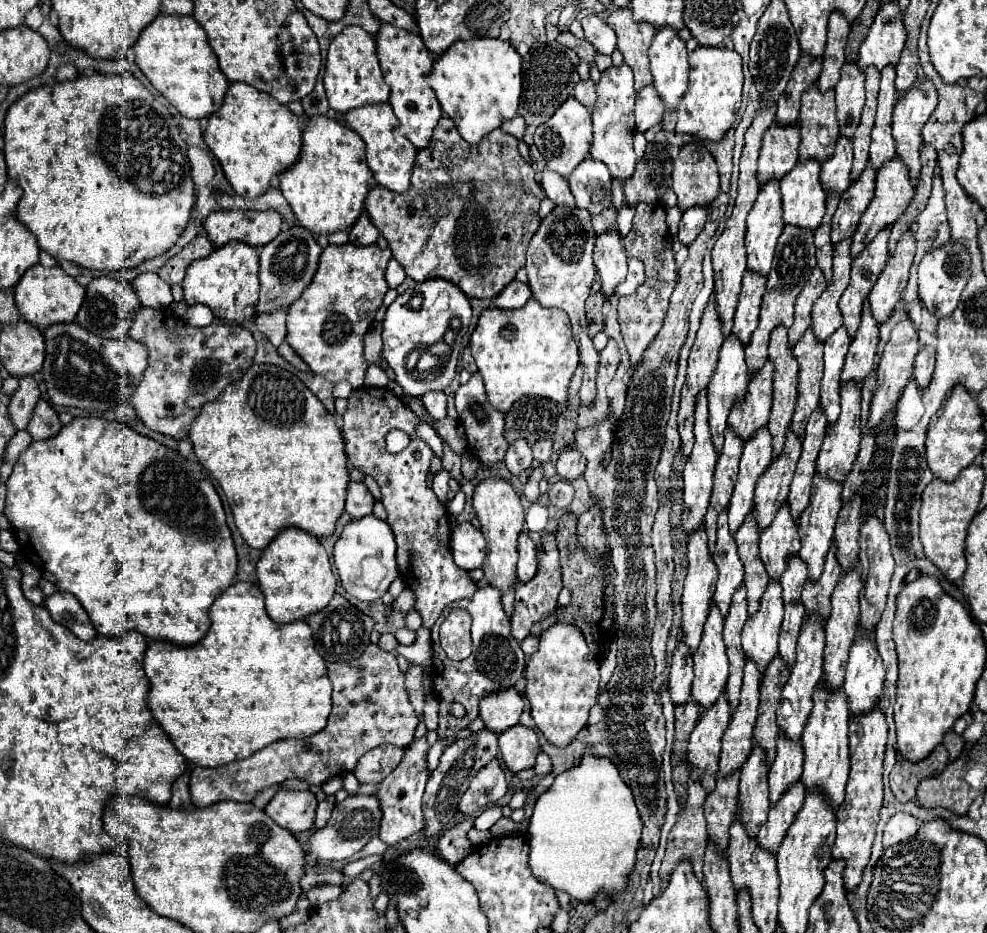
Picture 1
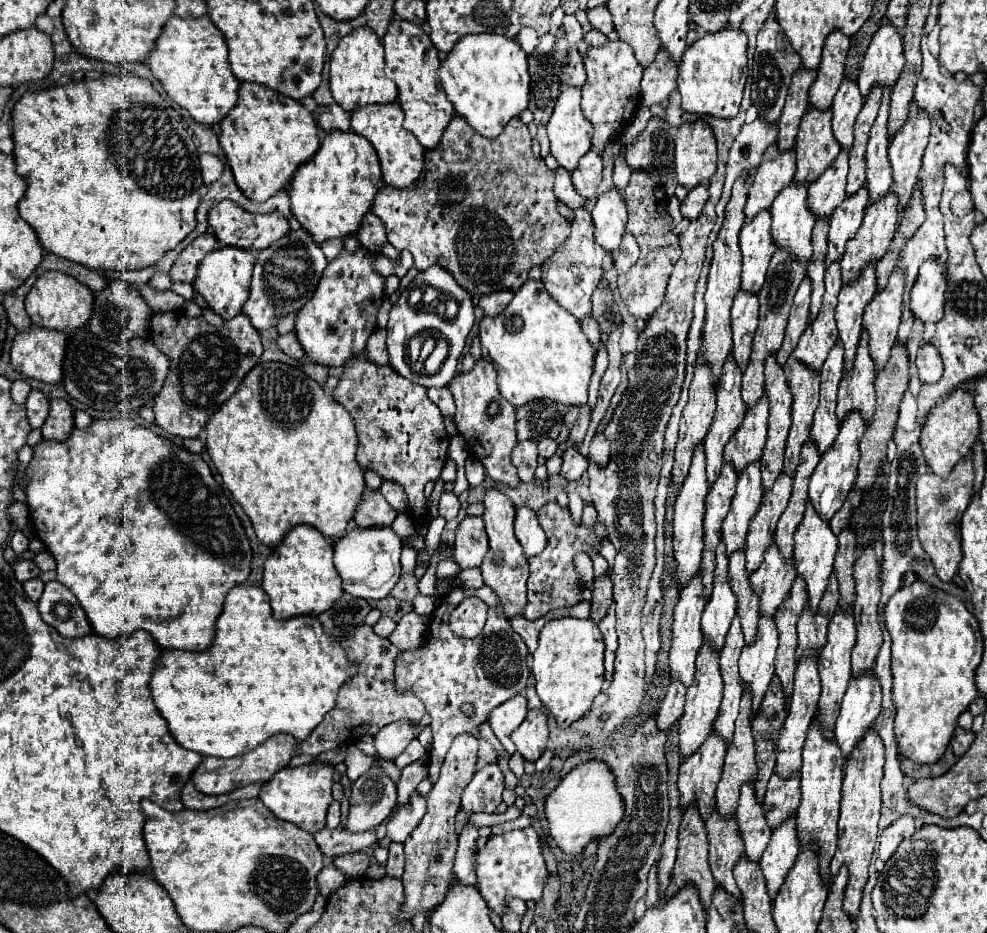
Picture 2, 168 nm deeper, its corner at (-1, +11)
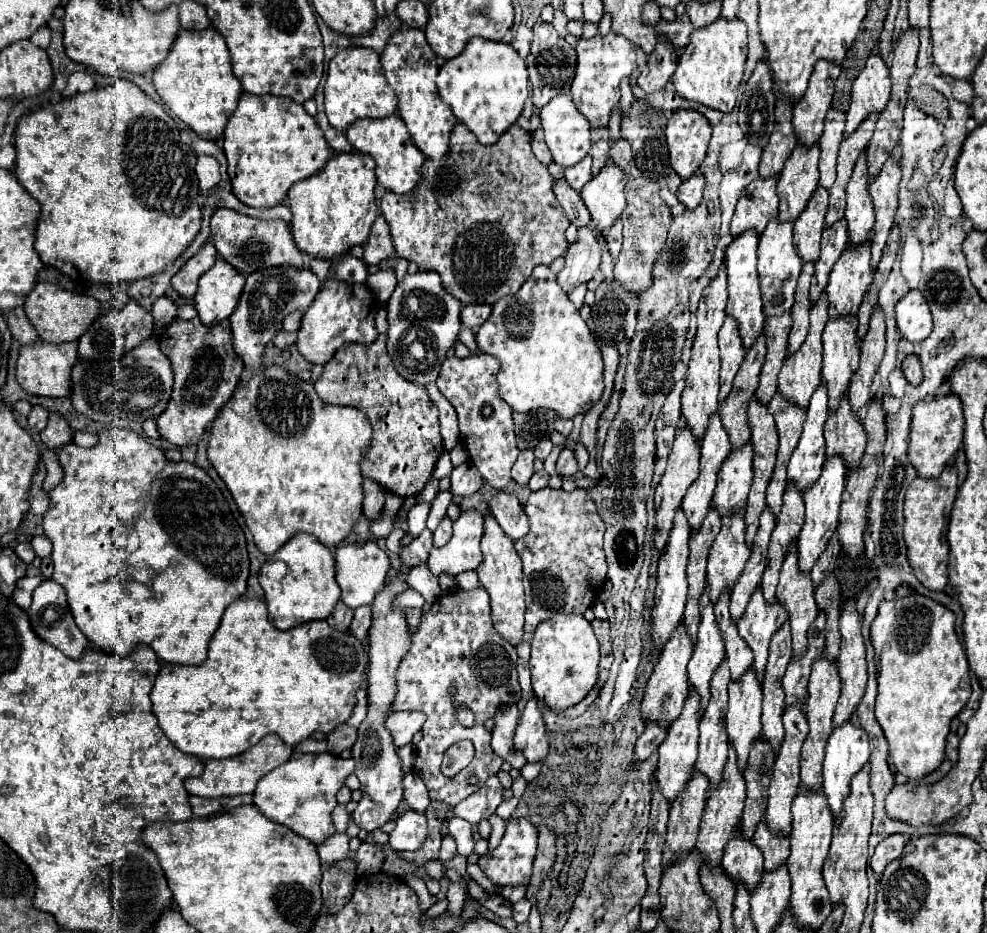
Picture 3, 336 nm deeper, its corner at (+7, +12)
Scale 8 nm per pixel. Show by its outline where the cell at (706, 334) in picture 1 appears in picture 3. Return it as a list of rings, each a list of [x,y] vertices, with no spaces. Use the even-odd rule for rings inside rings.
[[[680,428],[678,434],[676,434],[676,440],[674,440],[670,458],[668,458],[666,472],[664,472],[662,480],[660,480],[660,484],[656,486],[656,532],[654,532],[654,546],[658,548],[660,554],[664,554],[664,546],[668,544],[670,530],[674,526],[674,514],[676,514],[676,510],[678,510],[678,506],[680,506],[686,490],[688,490],[688,486],[696,480],[698,462],[700,462],[700,446],[698,446],[698,442],[690,434],[690,430]]]

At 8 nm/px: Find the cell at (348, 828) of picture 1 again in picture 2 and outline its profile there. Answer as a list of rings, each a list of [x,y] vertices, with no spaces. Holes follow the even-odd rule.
[[[366,773],[352,785],[350,811],[344,823],[344,831],[362,833],[376,829],[384,819],[390,817],[396,805],[396,785],[386,775]]]

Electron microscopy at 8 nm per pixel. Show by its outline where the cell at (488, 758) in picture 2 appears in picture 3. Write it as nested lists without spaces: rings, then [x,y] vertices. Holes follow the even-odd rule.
[[[476,588],[470,592],[446,592],[422,616],[418,632],[412,634],[410,652],[404,656],[396,674],[398,692],[392,710],[422,710],[428,716],[422,728],[424,738],[416,748],[414,772],[424,780],[432,800],[456,806],[460,800],[468,798],[500,770],[502,758],[492,752],[492,734],[486,730],[484,722],[488,718],[494,718],[496,710],[502,704],[516,704],[520,700],[516,660],[516,648],[510,646],[504,638],[500,638],[500,634],[492,626],[488,610],[488,592],[484,588]],[[452,684],[456,684],[454,696],[450,696],[448,692]],[[458,706],[474,712],[476,718],[472,726],[464,726],[456,720],[454,712]],[[460,740],[470,740],[476,748],[476,756],[456,776],[456,780],[452,780],[442,776],[440,762],[444,752]],[[470,774],[478,776],[478,784],[468,784]]]

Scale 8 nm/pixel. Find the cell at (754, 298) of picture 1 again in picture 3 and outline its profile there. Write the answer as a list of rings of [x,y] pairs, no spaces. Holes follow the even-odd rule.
[[[726,316],[720,332],[718,332],[718,346],[720,346],[720,360],[722,360],[722,370],[720,370],[720,402],[726,400],[726,396],[732,390],[732,380],[744,360],[744,348],[738,336],[738,326],[732,316]]]

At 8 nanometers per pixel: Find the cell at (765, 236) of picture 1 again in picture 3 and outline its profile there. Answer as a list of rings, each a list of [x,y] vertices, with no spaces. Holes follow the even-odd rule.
[[[748,230],[742,236],[738,236],[726,250],[726,274],[728,274],[728,292],[730,292],[726,314],[736,318],[744,350],[750,350],[750,346],[762,334],[762,326],[764,326],[760,280],[756,274],[756,248],[758,248],[758,236],[752,230]]]

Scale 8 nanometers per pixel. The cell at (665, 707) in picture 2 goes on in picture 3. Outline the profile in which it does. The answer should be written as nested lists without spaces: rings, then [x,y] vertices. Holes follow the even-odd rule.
[[[648,722],[644,734],[642,734],[642,736],[638,738],[638,742],[636,742],[634,762],[644,762],[644,760],[648,760],[648,758],[652,756],[652,752],[658,750],[658,746],[662,744],[664,738],[666,738],[666,730],[660,728],[658,724]]]

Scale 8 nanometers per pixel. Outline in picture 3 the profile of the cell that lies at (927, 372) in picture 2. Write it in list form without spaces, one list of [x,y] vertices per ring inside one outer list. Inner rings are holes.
[[[914,354],[906,356],[906,360],[902,362],[902,372],[904,372],[906,380],[908,380],[912,386],[916,386],[916,384],[922,382],[922,366],[920,366],[920,360],[918,360]]]

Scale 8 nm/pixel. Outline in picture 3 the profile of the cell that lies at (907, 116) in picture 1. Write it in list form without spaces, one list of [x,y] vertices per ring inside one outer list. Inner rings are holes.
[[[888,158],[878,178],[870,184],[870,198],[876,210],[876,222],[870,238],[870,250],[872,250],[872,272],[876,272],[876,266],[882,256],[882,248],[888,240],[890,228],[894,224],[894,214],[898,208],[898,182],[900,182],[900,164]]]

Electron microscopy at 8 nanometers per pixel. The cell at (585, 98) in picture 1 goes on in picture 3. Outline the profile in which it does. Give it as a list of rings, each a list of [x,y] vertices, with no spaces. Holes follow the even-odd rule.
[[[542,22],[534,26],[534,40],[530,46],[530,54],[526,56],[526,66],[528,66],[530,82],[532,82],[530,100],[532,100],[534,110],[540,110],[556,94],[568,94],[574,72],[576,72],[576,52],[564,38],[558,36],[552,24]]]

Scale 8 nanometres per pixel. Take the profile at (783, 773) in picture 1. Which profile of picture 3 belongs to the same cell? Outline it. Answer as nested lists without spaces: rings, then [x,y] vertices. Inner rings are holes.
[[[764,820],[756,828],[756,834],[754,834],[752,842],[764,854],[764,868],[766,870],[776,870],[776,868],[780,868],[780,864],[786,864],[788,854],[790,854],[790,840],[788,838],[778,838],[776,834],[772,834]]]

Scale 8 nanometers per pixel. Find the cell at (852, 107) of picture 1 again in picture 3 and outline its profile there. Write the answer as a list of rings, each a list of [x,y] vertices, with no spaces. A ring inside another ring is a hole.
[[[828,110],[826,122],[824,122],[824,132],[822,138],[818,140],[820,146],[820,182],[818,186],[830,188],[834,178],[836,178],[836,154],[838,146],[842,142],[842,132],[844,132],[844,120],[846,114],[840,110]]]

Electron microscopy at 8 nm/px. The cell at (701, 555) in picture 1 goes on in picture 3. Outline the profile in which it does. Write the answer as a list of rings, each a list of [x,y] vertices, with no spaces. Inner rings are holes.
[[[680,624],[674,632],[674,636],[668,640],[668,644],[664,646],[662,654],[660,654],[660,660],[646,684],[646,690],[644,690],[644,700],[642,700],[642,718],[646,722],[660,722],[664,728],[668,728],[678,716],[680,716],[680,710],[684,708],[684,698],[688,698],[688,674],[686,674],[686,664],[692,656],[692,644],[688,640],[688,634],[686,634],[686,628],[684,624]]]

